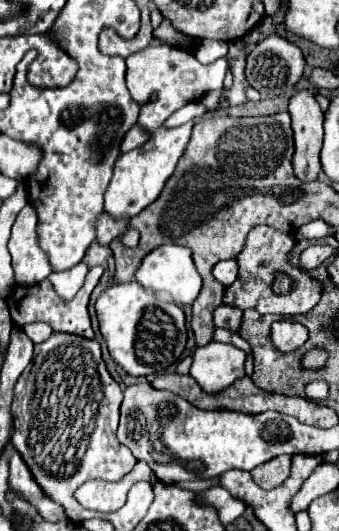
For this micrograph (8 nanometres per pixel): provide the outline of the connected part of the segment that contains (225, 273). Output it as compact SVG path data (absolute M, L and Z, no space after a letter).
M227 259L227 261L219 261L215 267L213 267L213 277L229 287L235 279L237 279L237 261L235 259Z

